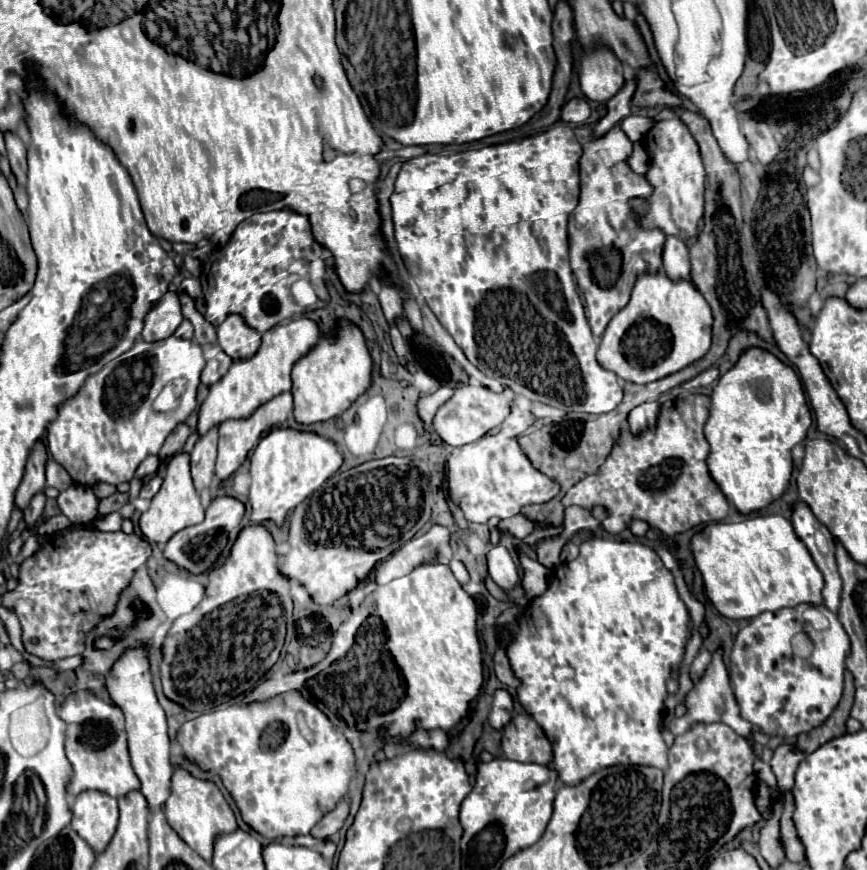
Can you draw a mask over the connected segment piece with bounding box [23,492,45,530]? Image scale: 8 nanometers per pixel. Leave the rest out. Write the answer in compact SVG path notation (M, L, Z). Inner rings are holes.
M35 494L33 496L33 500L31 500L31 504L23 510L23 520L25 520L25 524L27 524L27 528L29 530L33 530L35 528L35 524L37 524L37 520L39 520L39 516L41 516L41 512L43 512L43 506L45 506L45 494Z

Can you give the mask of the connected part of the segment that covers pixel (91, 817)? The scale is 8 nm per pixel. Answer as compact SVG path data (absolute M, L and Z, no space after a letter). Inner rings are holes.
M87 790L87 792L81 792L79 796L75 796L73 800L73 822L71 822L71 828L93 848L93 852L103 852L109 844L109 840L113 838L113 832L117 828L117 818L119 818L119 812L117 812L117 800L111 798L109 794L105 792L99 792L99 790Z

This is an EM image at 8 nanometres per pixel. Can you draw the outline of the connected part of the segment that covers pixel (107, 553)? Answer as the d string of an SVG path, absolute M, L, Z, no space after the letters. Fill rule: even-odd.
M73 524L57 534L51 534L41 540L39 550L21 562L19 566L19 584L15 590L3 594L3 606L13 608L23 630L23 646L29 654L35 654L43 660L59 660L67 656L77 656L83 652L85 632L97 626L97 622L113 614L119 592L131 582L133 572L147 562L151 556L151 544L137 534L125 532L101 532L89 530L81 524Z

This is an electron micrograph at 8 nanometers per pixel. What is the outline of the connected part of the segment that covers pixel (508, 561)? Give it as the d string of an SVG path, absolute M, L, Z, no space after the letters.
M499 544L487 552L487 566L489 566L489 576L503 590L511 590L519 582L519 568L505 546Z

